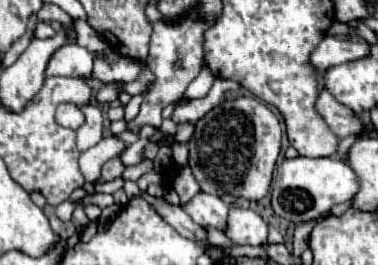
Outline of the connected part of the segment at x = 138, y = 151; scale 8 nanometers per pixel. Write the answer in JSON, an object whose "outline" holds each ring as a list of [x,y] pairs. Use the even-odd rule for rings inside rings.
{"outline":[[[144,126],[144,128],[142,128],[142,138],[140,138],[138,142],[134,142],[132,146],[128,146],[128,148],[122,152],[122,160],[124,160],[126,166],[132,166],[132,164],[138,164],[138,162],[144,160],[144,148],[148,146],[152,134],[154,134],[154,128]]]}

